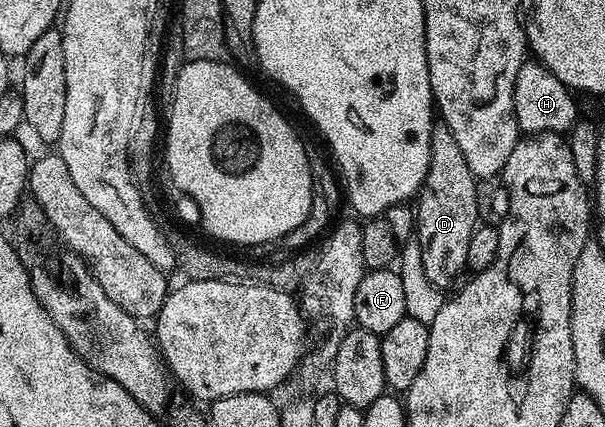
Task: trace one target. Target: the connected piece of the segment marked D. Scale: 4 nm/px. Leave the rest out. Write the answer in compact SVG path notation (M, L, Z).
M442 124L432 126L429 172L425 176L423 187L419 189L419 206L416 205L414 211L415 234L421 248L421 268L425 280L436 291L450 291L460 281L459 273L467 270L469 239L473 237L476 226L481 222L479 190L475 185L475 174L469 172L469 164L465 164L465 156L461 153L451 129Z

